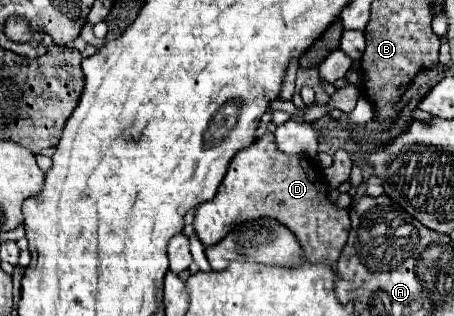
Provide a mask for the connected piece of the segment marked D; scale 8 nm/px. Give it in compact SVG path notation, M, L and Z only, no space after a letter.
M266 133L262 139L234 155L216 197L196 209L194 229L202 245L210 247L222 241L238 223L258 217L274 217L290 227L304 249L304 257L310 263L326 261L328 267L334 267L338 261L350 233L348 209L336 209L328 203L320 171L298 155L278 151L272 133Z

